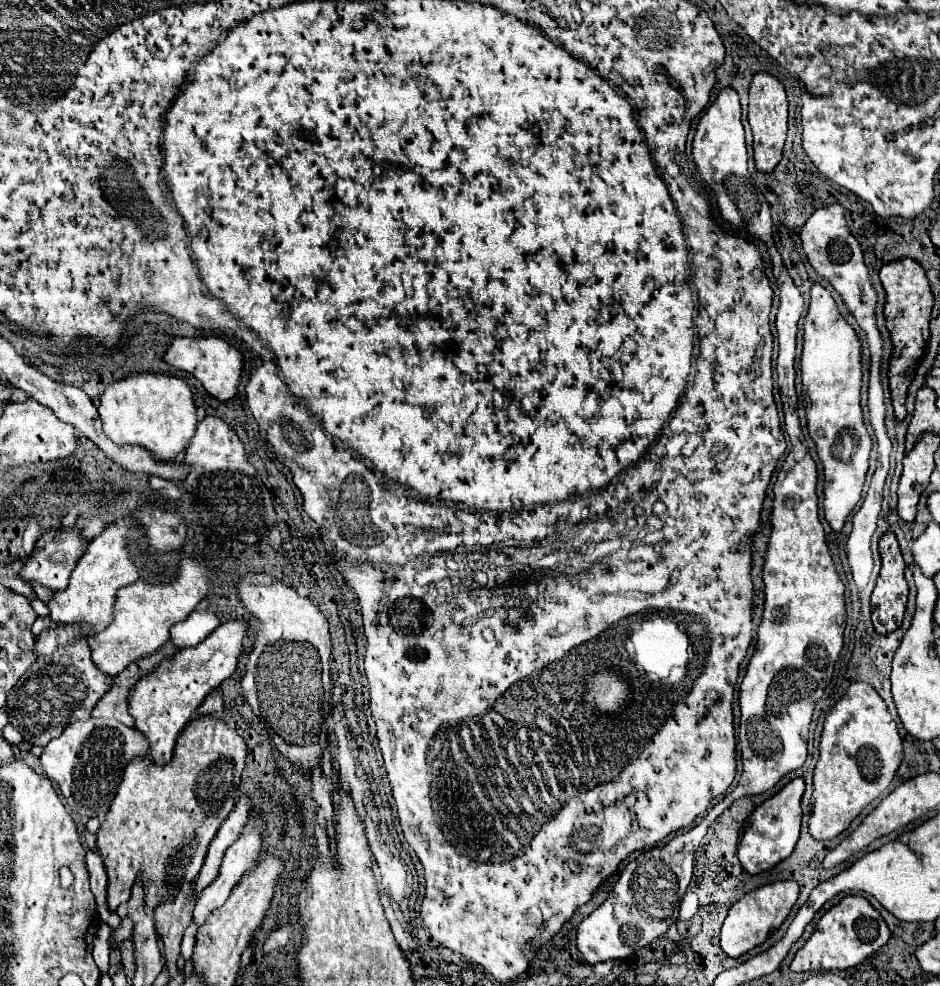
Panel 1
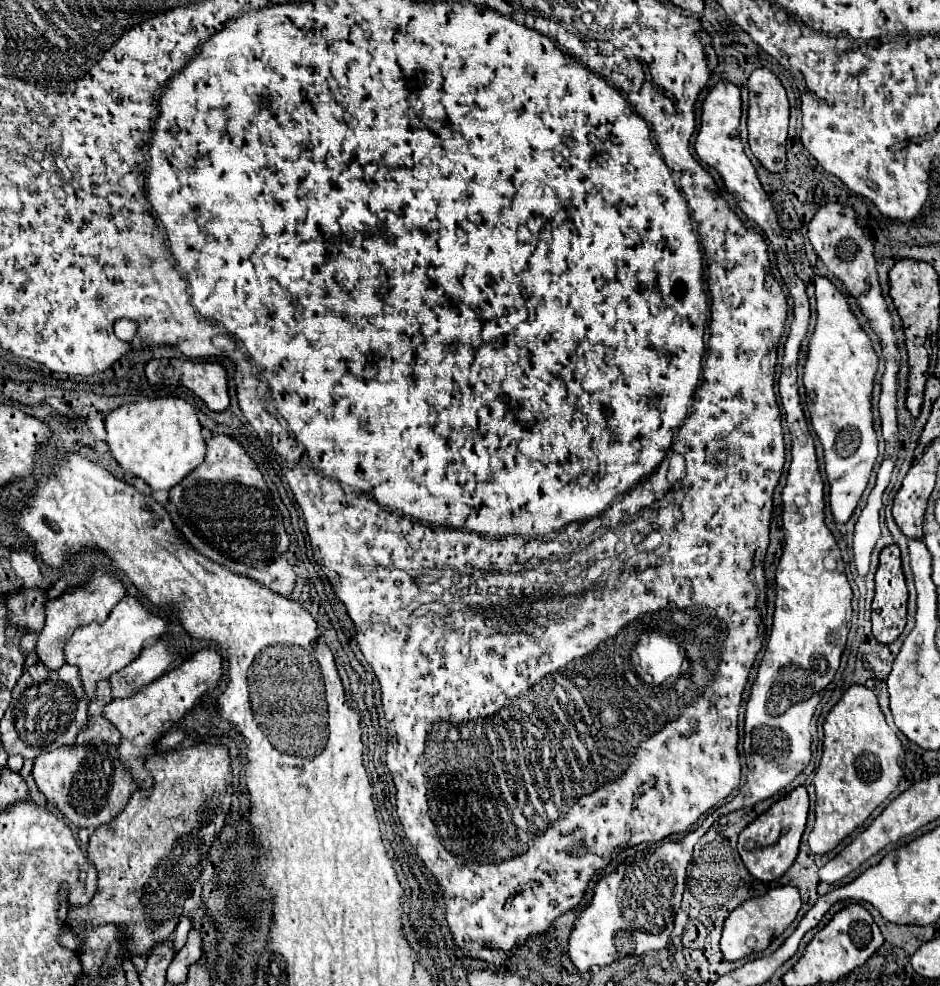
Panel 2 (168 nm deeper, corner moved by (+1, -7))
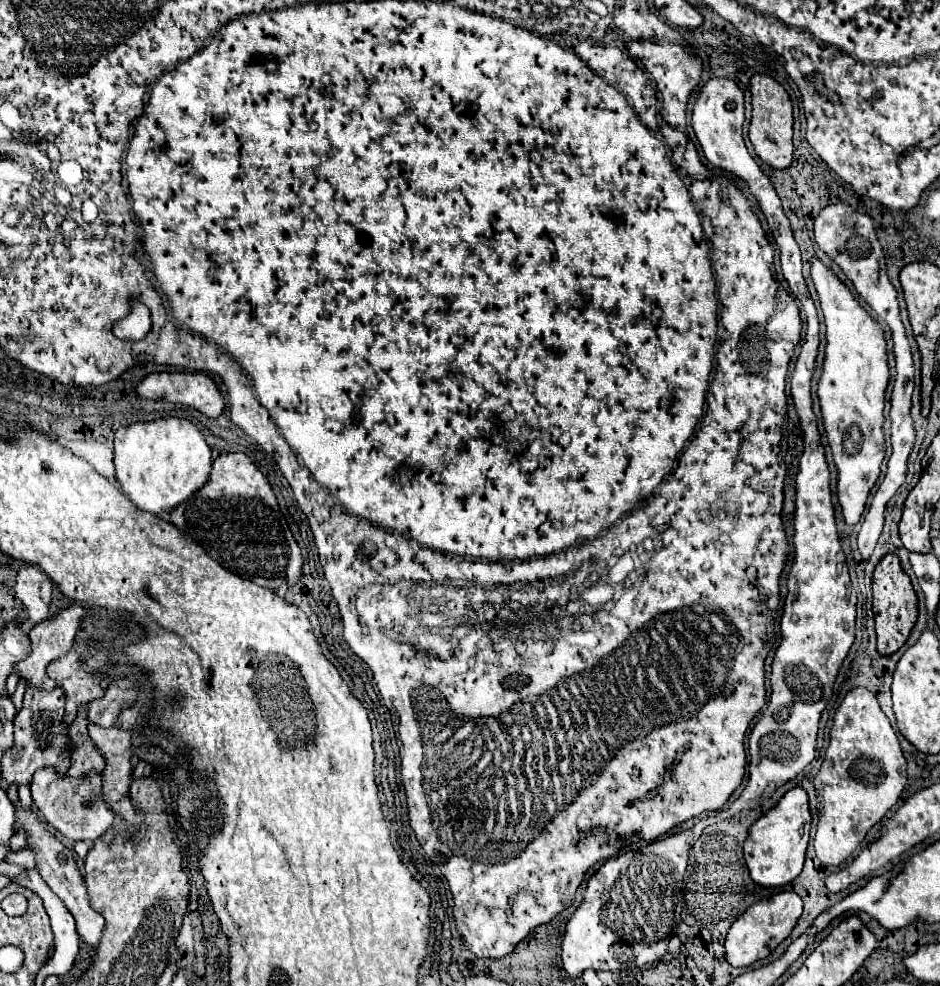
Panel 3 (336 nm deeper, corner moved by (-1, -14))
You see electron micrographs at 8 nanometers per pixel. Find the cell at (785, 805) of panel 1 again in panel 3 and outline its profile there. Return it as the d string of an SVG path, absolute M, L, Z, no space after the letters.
M801 787L787 791L771 811L767 811L761 819L757 819L751 825L749 835L745 839L745 863L751 877L759 885L781 887L793 881L801 873L809 841L809 825L811 825L811 813L807 803L807 793Z

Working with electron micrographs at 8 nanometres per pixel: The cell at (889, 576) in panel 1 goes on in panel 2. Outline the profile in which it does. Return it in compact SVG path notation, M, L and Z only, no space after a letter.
M891 544L881 550L879 554L879 568L875 572L875 598L873 598L873 636L881 644L891 644L899 638L899 634L905 628L905 616L907 616L907 584L901 570L901 552L897 544Z

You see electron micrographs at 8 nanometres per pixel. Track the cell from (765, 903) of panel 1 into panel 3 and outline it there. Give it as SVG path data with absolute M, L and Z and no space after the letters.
M781 891L769 899L753 903L747 911L731 925L725 939L725 959L733 967L749 967L751 963L767 957L797 925L803 913L803 901L793 891Z

